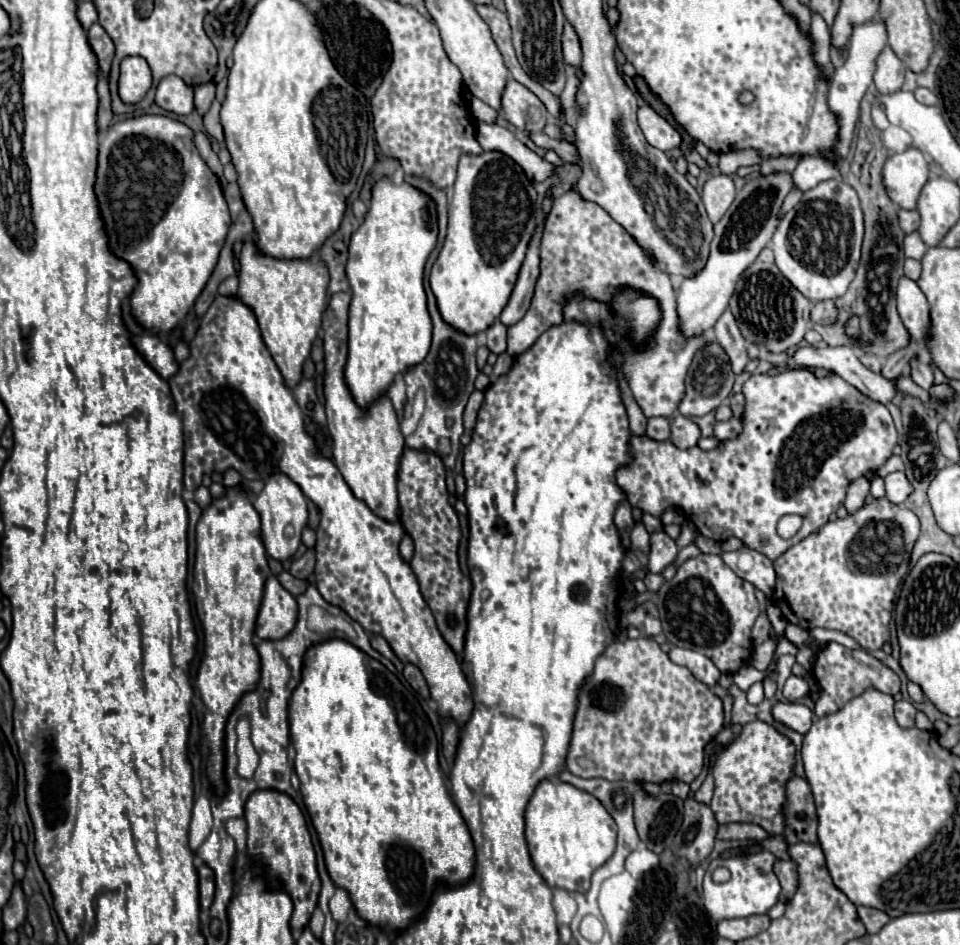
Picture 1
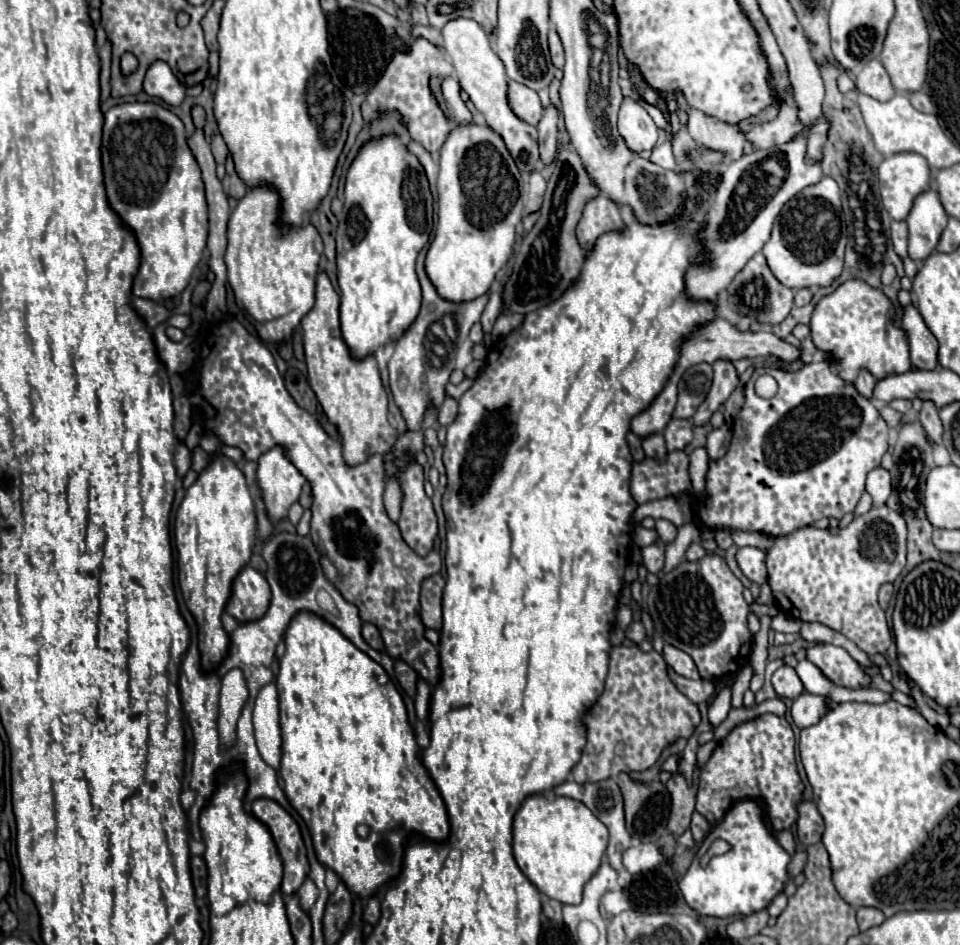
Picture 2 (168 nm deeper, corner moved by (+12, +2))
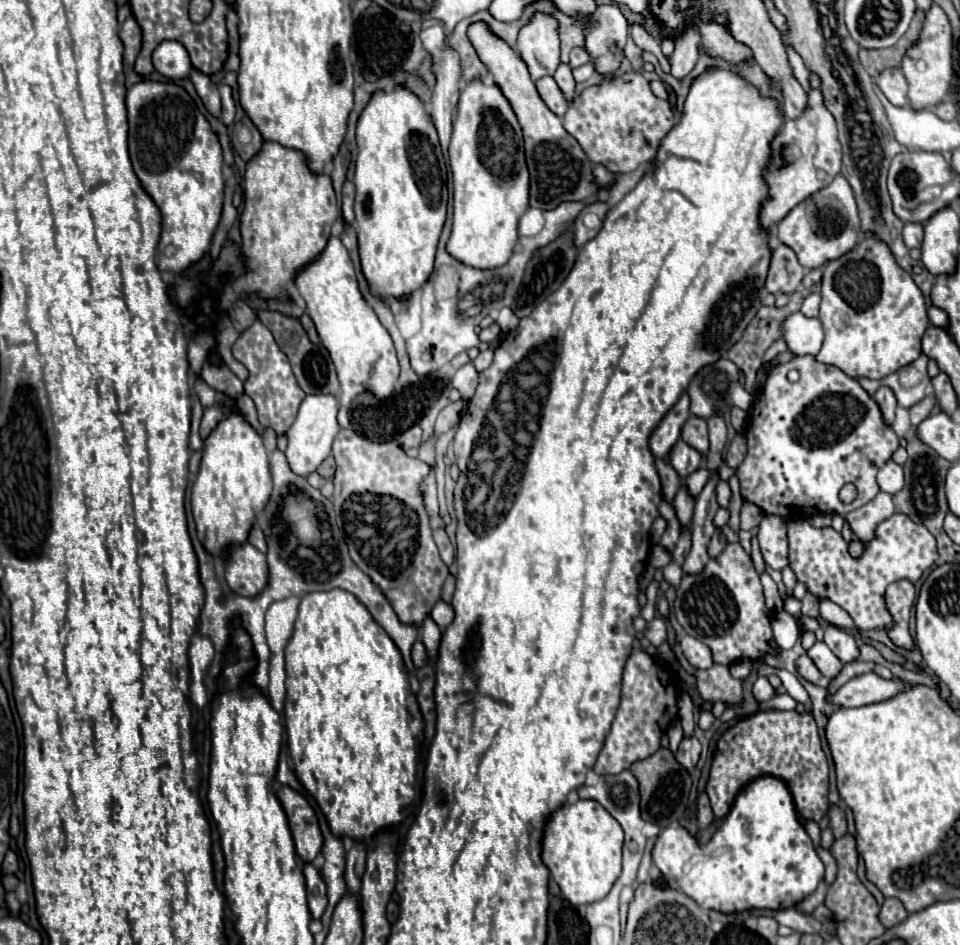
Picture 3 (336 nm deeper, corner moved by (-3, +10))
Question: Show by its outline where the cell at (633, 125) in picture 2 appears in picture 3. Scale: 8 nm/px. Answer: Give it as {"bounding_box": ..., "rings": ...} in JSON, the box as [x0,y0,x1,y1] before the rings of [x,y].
{"bounding_box":[563,72,673,206],"rings":[[[625,72],[613,82],[601,82],[583,90],[563,116],[563,126],[581,144],[591,162],[605,164],[619,174],[619,182],[608,200],[614,206],[637,185],[643,170],[650,166],[663,138],[673,128],[673,112],[667,100],[651,92],[649,82],[639,72]]]}

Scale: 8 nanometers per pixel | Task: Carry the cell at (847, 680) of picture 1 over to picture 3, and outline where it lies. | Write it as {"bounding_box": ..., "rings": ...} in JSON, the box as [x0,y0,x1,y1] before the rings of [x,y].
{"bounding_box":[823,626,859,664],"rings":[[[825,626],[825,640],[823,640],[829,650],[843,662],[843,664],[849,664],[849,662],[855,662],[859,658],[859,646],[855,642],[855,638],[837,628],[837,626]]]}

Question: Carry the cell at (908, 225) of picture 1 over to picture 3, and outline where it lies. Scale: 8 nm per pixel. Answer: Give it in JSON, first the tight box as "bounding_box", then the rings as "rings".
{"bounding_box":[903,222,923,248],"rings":[[[907,222],[903,228],[903,240],[909,248],[919,248],[921,240],[923,240],[923,224]]]}

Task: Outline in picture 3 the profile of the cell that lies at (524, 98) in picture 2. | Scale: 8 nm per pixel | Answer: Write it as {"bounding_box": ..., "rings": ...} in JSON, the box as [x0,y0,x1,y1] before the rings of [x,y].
{"bounding_box":[535,76,569,118],"rings":[[[543,76],[543,78],[539,78],[539,80],[535,82],[535,86],[537,86],[537,92],[539,92],[541,100],[547,104],[547,108],[549,108],[553,114],[557,114],[559,118],[563,118],[563,114],[565,114],[567,108],[569,108],[569,102],[565,100],[565,96],[563,96],[563,92],[559,90],[557,82],[555,82],[551,76]]]}

